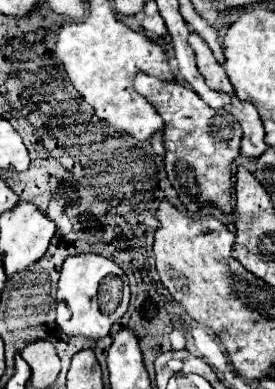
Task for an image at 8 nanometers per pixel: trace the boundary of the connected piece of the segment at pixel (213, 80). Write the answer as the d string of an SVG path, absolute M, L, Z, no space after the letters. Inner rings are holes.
M190 33L188 43L190 43L190 47L192 47L194 53L196 53L198 69L200 69L200 73L204 75L208 87L212 87L212 89L216 89L216 91L224 91L224 93L228 93L228 95L234 93L232 83L230 83L230 79L228 79L224 67L214 59L212 49L202 41L202 37L196 35L196 33Z

